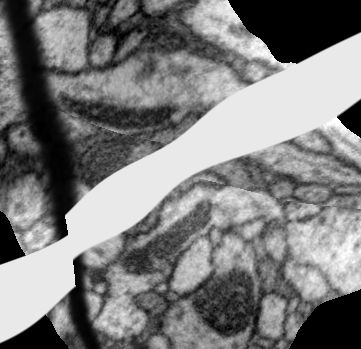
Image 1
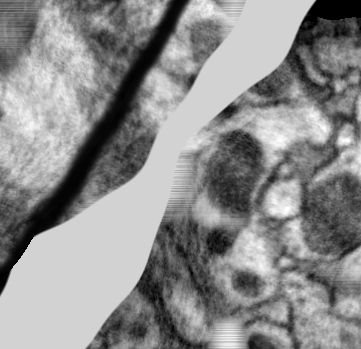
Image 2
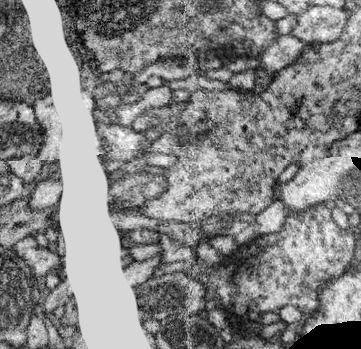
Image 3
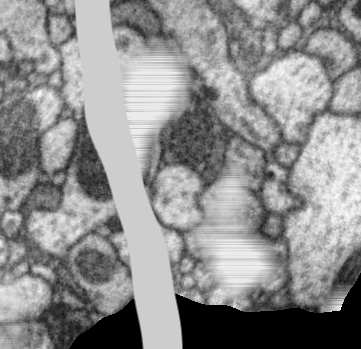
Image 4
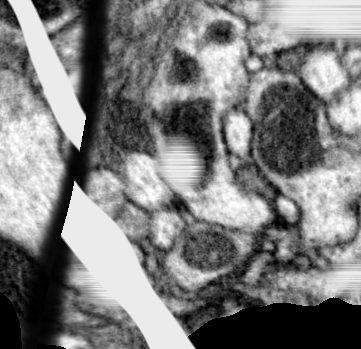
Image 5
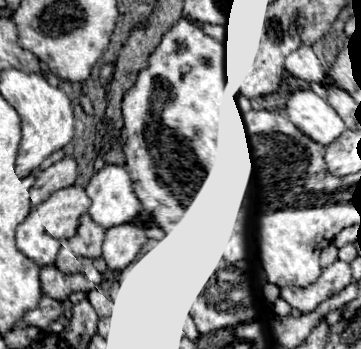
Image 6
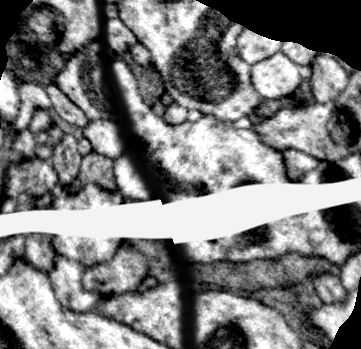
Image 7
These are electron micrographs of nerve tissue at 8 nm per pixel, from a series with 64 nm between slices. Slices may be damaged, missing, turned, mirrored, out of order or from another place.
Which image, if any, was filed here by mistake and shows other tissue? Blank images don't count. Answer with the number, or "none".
3

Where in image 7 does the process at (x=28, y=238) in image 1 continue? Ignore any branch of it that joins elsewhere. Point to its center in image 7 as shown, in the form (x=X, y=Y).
(x=45, y=142)

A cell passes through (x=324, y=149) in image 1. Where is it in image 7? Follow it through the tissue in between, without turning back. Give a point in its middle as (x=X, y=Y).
(x=352, y=272)

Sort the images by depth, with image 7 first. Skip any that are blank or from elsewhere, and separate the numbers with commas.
7, 6, 5, 2, 4, 1

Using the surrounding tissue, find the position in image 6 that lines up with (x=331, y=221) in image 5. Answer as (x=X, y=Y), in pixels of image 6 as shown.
(x=292, y=265)

